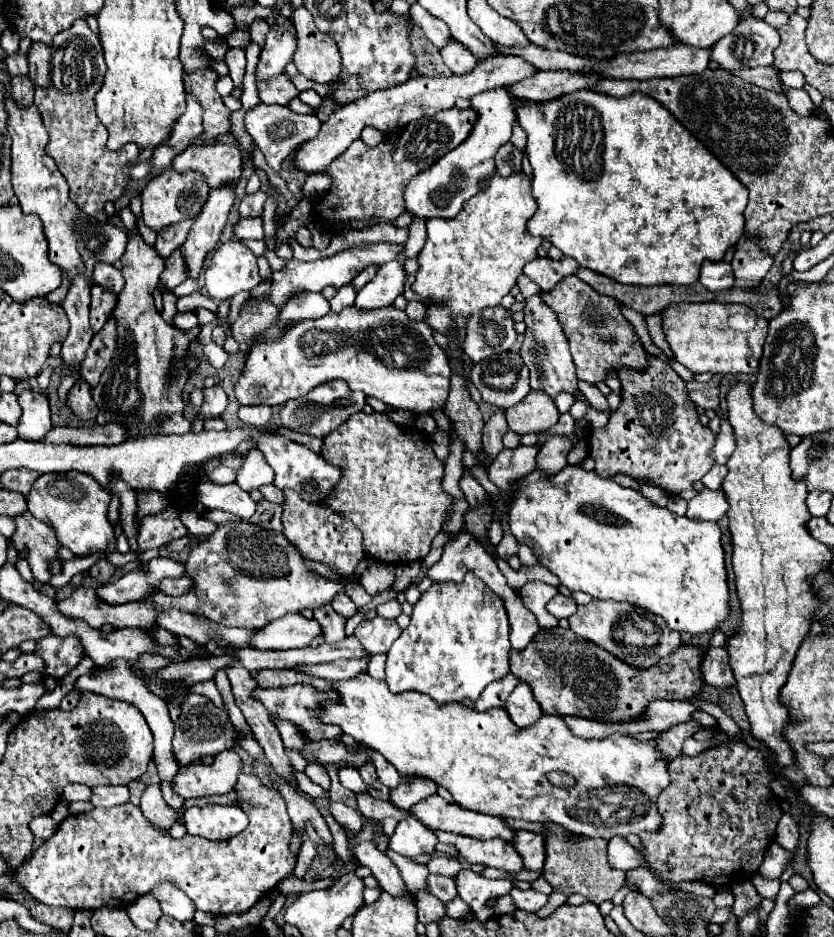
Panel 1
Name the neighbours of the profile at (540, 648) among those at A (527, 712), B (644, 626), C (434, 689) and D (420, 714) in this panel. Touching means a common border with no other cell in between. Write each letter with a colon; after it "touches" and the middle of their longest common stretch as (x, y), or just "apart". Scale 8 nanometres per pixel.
A: touches (533, 695)
B: touches (618, 656)
C: touches (508, 662)
D: touches (554, 715)

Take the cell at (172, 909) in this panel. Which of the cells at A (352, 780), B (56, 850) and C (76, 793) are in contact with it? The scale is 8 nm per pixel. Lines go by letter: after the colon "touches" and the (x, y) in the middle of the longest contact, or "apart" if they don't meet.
A: apart
B: touches (178, 889)
C: apart

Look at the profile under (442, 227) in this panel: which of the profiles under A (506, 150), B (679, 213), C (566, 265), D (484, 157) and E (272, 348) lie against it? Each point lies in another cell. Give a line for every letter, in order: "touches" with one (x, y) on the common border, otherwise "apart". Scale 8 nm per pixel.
A: touches (508, 174)
B: touches (533, 213)
C: touches (527, 262)
D: touches (460, 208)
E: touches (428, 325)

